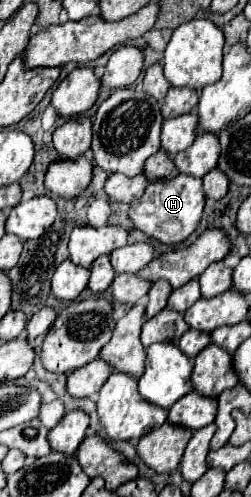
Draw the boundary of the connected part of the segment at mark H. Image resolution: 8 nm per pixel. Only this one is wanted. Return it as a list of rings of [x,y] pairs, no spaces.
[[[178,175],[168,181],[154,181],[144,191],[142,199],[130,207],[130,219],[138,229],[142,229],[150,239],[176,245],[184,241],[198,225],[204,209],[204,189],[202,179],[190,177],[190,175]]]

